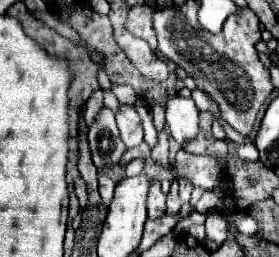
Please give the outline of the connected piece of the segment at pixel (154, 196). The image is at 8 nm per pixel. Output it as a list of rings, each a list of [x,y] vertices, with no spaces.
[[[153,181],[151,185],[149,199],[147,199],[147,213],[149,213],[149,219],[159,219],[161,215],[165,215],[165,195],[161,193],[159,181]]]

